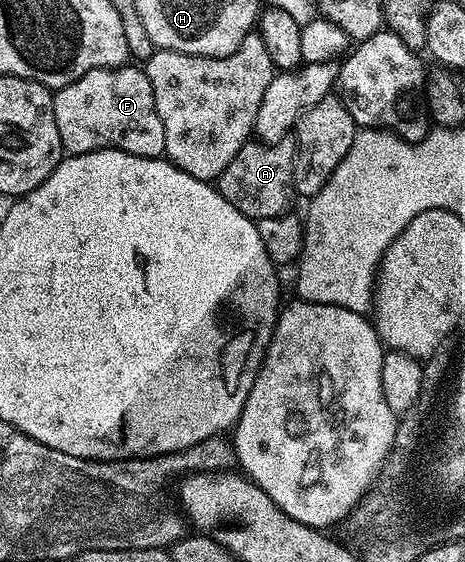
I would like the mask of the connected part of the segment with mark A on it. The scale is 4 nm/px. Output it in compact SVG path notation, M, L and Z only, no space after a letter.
M288 135L277 143L266 145L263 141L252 139L233 155L233 163L225 167L220 175L217 188L220 195L229 199L237 211L246 217L282 217L288 212L291 197L295 193L293 183L293 163L295 162L295 139Z

